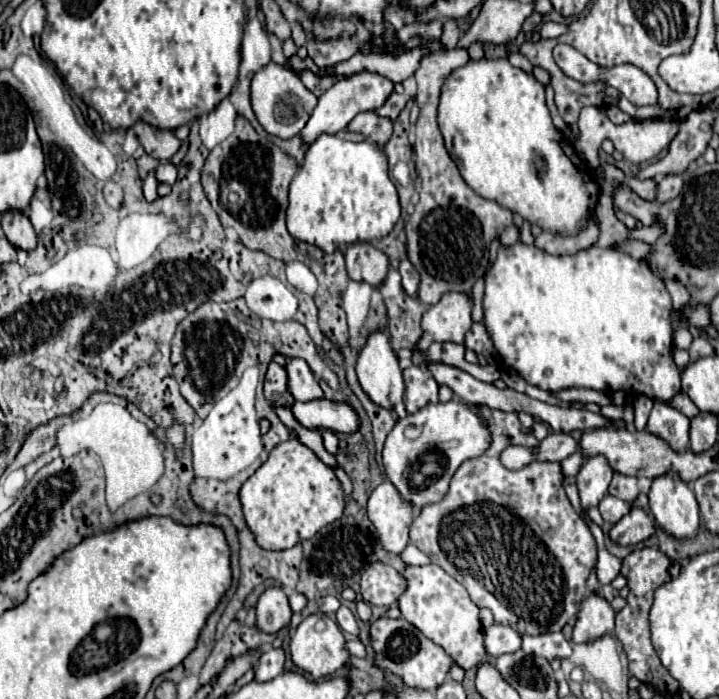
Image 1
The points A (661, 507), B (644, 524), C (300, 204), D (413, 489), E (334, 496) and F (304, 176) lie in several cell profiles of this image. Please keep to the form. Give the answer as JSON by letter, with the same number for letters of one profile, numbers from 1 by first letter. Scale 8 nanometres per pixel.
{"A":1,"B":2,"C":3,"D":4,"E":5,"F":3}

